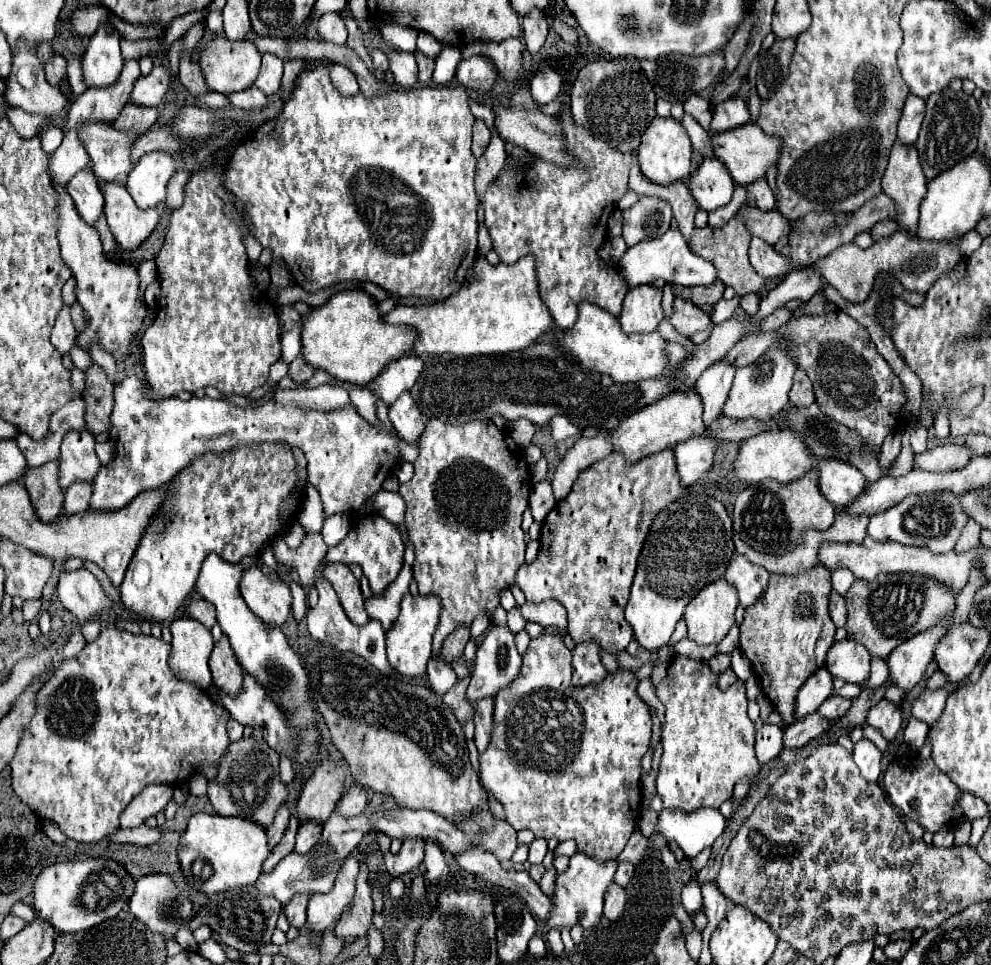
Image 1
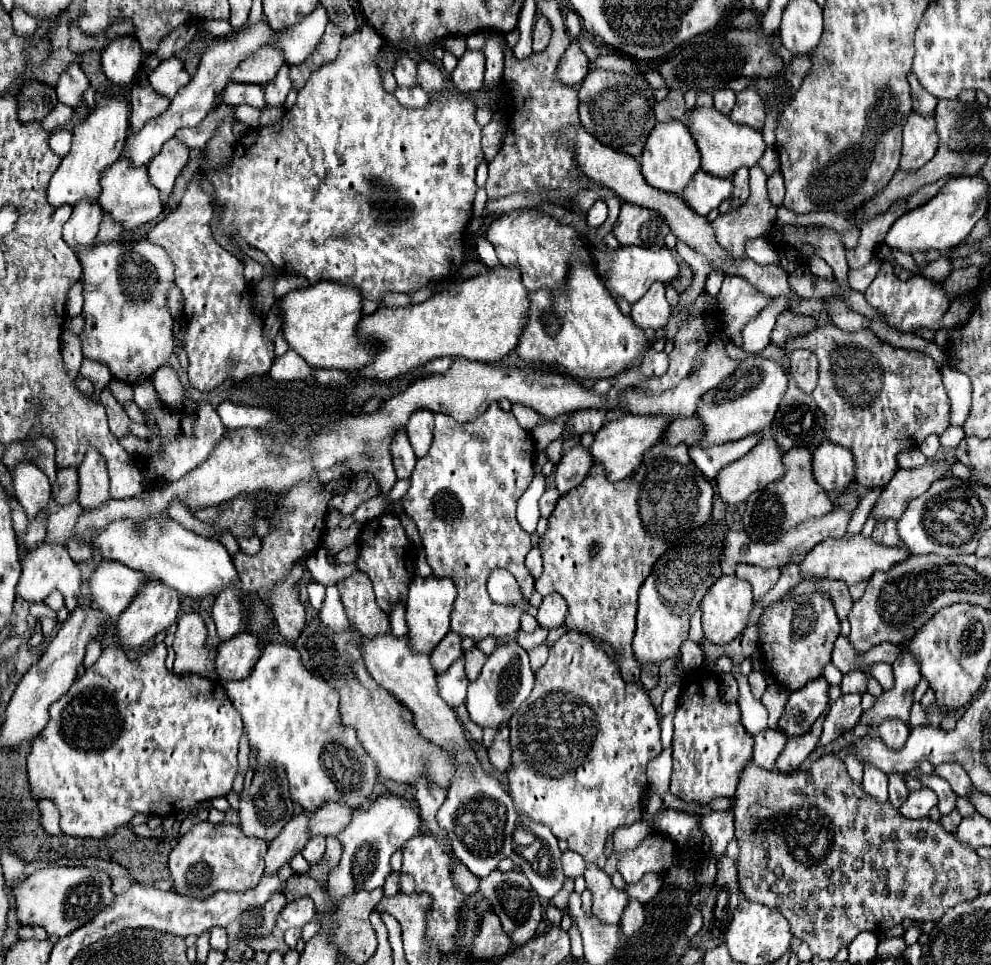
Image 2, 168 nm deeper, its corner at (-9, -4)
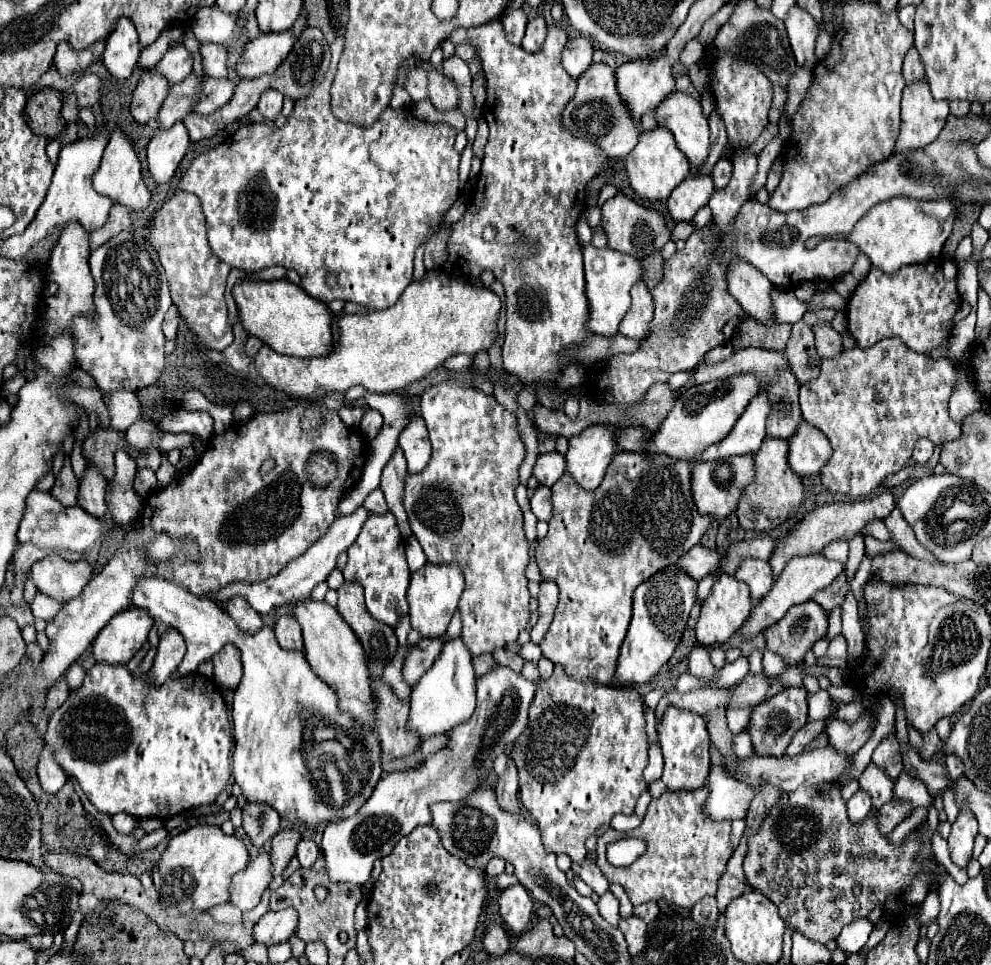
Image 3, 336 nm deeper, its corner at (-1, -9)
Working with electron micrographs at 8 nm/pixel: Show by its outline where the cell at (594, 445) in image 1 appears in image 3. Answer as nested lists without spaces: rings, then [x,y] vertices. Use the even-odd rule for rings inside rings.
[[[557,451],[539,455],[537,461],[535,461],[535,465],[533,465],[533,477],[541,485],[549,485],[551,487],[553,481],[557,481],[563,473],[565,473],[565,459]]]

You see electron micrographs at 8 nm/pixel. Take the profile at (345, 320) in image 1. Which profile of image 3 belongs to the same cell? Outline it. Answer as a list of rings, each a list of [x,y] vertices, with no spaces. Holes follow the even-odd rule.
[[[247,275],[233,287],[233,297],[239,309],[239,319],[249,335],[259,337],[265,345],[281,355],[291,357],[323,357],[333,349],[331,313],[323,301],[307,295],[289,279],[253,279]]]

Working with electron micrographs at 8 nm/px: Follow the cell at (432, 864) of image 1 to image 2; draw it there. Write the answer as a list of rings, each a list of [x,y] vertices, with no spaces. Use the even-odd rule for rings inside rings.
[[[493,870],[489,876],[477,878],[477,880],[479,880],[479,892],[491,902],[491,908],[499,916],[501,926],[505,928],[505,934],[511,938],[511,942],[517,948],[521,948],[521,944],[527,944],[535,936],[535,930],[537,930],[537,926],[541,922],[541,914],[543,914],[539,896],[537,896],[537,892],[533,892],[529,880],[521,872],[515,872],[515,870],[511,870],[511,872]]]

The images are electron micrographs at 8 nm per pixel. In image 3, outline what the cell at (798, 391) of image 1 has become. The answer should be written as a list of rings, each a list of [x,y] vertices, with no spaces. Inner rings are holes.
[[[803,319],[797,321],[797,325],[793,325],[785,355],[799,383],[807,383],[817,377],[821,369],[821,357],[817,355],[817,349],[815,349],[813,329]]]

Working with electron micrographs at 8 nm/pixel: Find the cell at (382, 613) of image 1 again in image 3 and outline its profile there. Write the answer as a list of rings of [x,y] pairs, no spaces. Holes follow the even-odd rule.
[[[403,617],[403,619],[399,621],[397,629],[395,629],[395,633],[397,633],[397,639],[399,639],[399,645],[401,645],[401,647],[403,647],[403,645],[407,645],[407,635],[409,635],[409,631],[411,631],[409,617]]]

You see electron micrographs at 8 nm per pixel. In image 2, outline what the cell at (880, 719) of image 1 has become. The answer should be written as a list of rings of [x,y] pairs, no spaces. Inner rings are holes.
[[[883,720],[881,728],[877,728],[879,738],[889,746],[889,748],[903,748],[905,740],[909,736],[909,726],[903,720]]]

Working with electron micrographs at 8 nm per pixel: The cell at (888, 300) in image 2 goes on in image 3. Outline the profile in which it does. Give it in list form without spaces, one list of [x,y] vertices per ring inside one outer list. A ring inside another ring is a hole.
[[[945,257],[937,259],[937,267],[909,265],[897,275],[885,275],[881,269],[873,267],[853,291],[855,295],[849,299],[849,333],[855,337],[861,349],[869,349],[885,337],[901,337],[911,349],[919,353],[931,353],[949,337],[953,317],[961,305],[957,271],[955,259]]]

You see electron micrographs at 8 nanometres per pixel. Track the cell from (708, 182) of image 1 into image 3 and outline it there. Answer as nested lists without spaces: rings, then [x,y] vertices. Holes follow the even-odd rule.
[[[689,175],[685,181],[673,189],[671,197],[667,199],[667,213],[669,217],[679,221],[691,221],[699,207],[707,205],[711,193],[713,193],[713,179],[701,177],[701,175]]]

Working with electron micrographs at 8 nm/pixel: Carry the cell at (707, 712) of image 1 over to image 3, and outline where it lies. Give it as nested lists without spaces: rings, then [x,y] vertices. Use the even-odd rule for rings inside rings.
[[[669,705],[657,725],[657,733],[665,759],[665,769],[661,777],[665,787],[671,791],[679,791],[679,789],[697,789],[705,785],[709,777],[709,733],[705,727],[705,717],[701,717],[695,711]]]

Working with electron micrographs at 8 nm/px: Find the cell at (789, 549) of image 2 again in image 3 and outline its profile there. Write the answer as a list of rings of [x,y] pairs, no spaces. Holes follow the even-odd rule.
[[[695,545],[693,549],[689,549],[689,553],[685,553],[675,565],[683,571],[689,573],[695,581],[701,581],[705,575],[709,575],[711,571],[715,571],[719,567],[719,563],[725,559],[729,547],[721,547],[721,549],[707,549],[703,545]]]

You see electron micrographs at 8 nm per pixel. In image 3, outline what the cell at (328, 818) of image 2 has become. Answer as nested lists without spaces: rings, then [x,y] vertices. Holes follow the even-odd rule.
[[[283,829],[271,841],[271,861],[273,861],[273,877],[281,875],[291,857],[295,857],[297,843],[301,841],[299,829]]]

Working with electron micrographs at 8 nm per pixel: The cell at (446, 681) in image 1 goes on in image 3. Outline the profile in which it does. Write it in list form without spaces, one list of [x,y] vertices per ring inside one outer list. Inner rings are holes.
[[[461,635],[455,639],[447,639],[433,667],[413,685],[407,729],[419,733],[419,739],[427,739],[433,735],[449,733],[459,723],[469,721],[475,711],[475,683],[477,675],[473,669],[473,653],[463,643]]]

